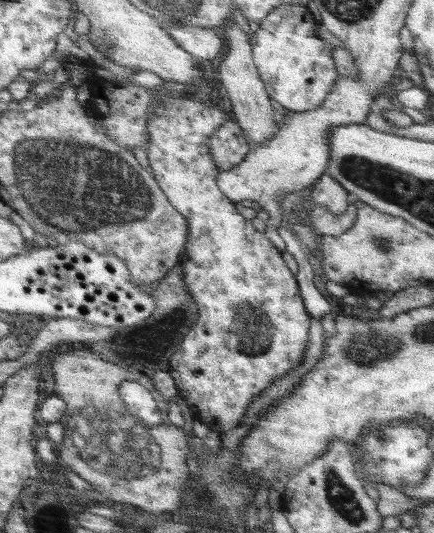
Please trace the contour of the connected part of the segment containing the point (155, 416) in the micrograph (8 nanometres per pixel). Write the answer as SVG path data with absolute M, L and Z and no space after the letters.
M122 381L118 389L118 394L128 411L138 415L147 426L154 427L160 425L165 415L164 407L145 389L140 387L136 381Z

